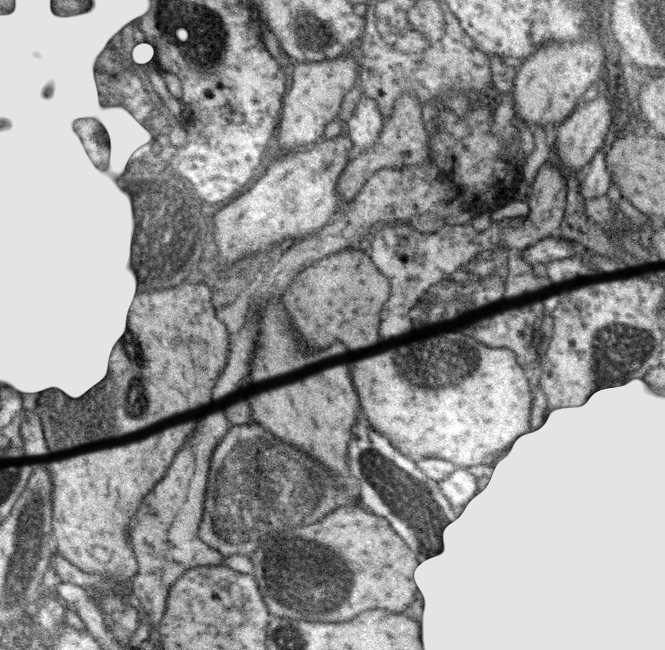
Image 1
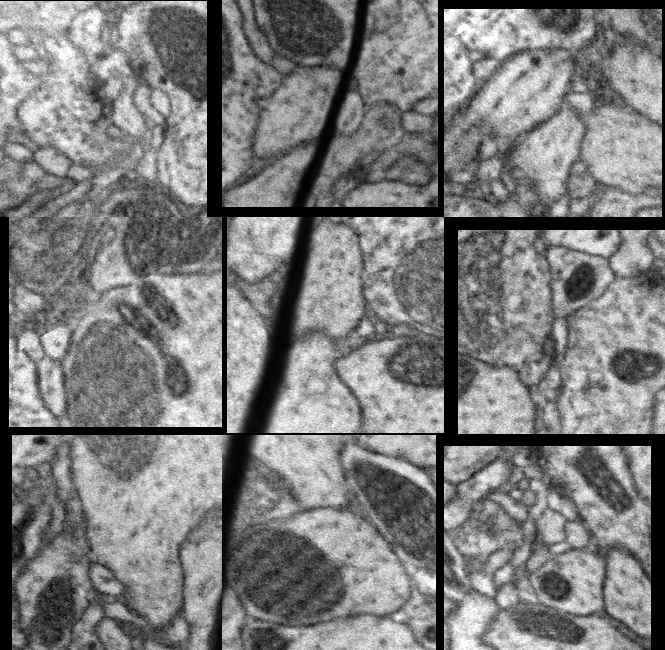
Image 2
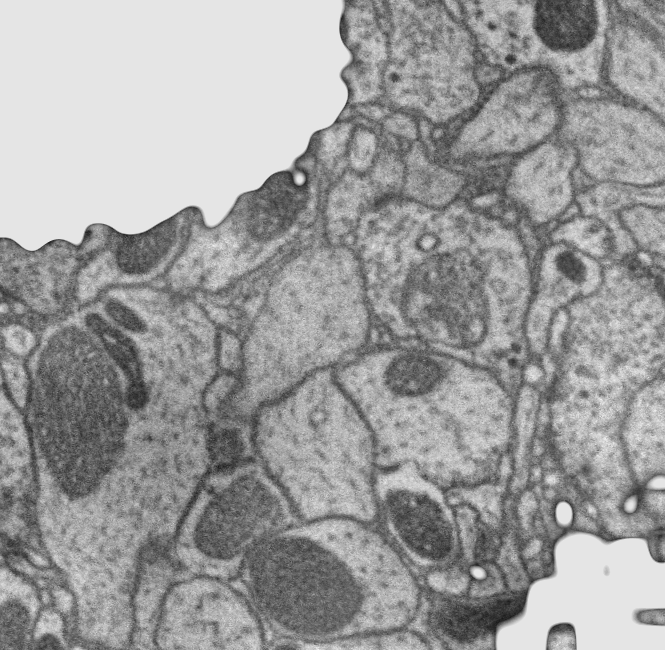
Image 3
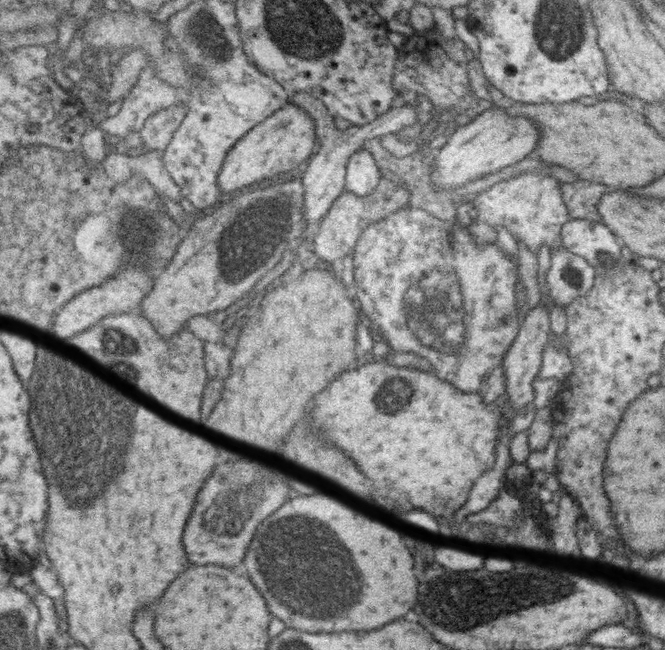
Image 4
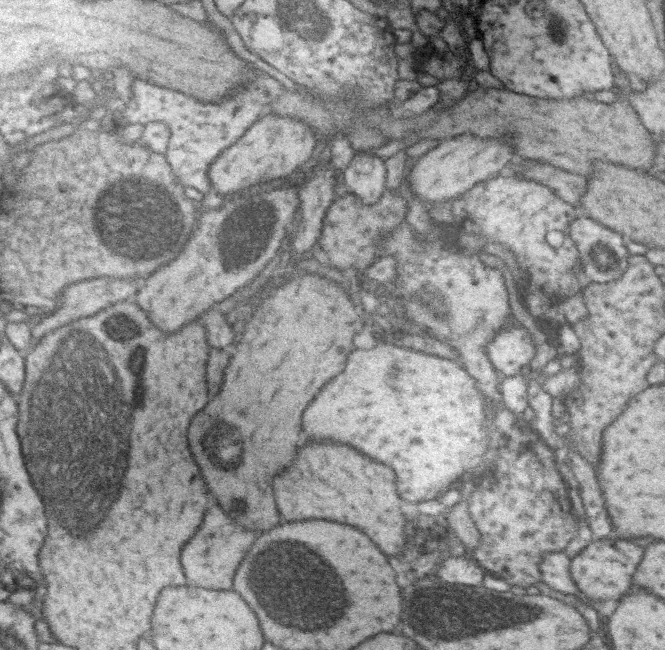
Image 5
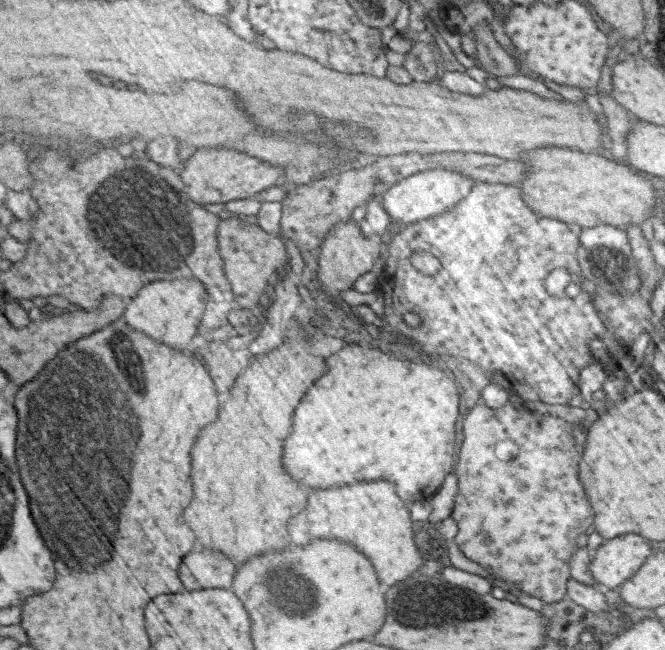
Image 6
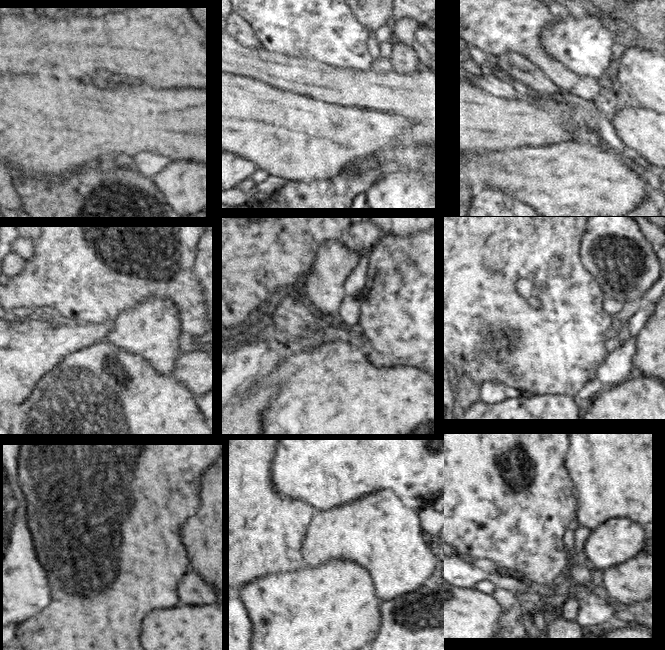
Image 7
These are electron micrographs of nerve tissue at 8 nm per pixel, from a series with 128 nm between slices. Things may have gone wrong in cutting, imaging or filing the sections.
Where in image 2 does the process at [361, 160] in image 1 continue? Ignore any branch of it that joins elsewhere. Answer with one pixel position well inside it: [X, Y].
[340, 157]

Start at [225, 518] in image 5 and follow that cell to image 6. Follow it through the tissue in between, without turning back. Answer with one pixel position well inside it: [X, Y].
[202, 569]

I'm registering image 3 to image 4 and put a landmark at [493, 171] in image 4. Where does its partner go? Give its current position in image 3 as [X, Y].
[495, 166]

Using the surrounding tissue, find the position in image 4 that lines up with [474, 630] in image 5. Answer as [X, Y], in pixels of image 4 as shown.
[480, 615]

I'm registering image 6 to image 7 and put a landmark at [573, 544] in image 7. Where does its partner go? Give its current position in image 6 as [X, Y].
[587, 557]

